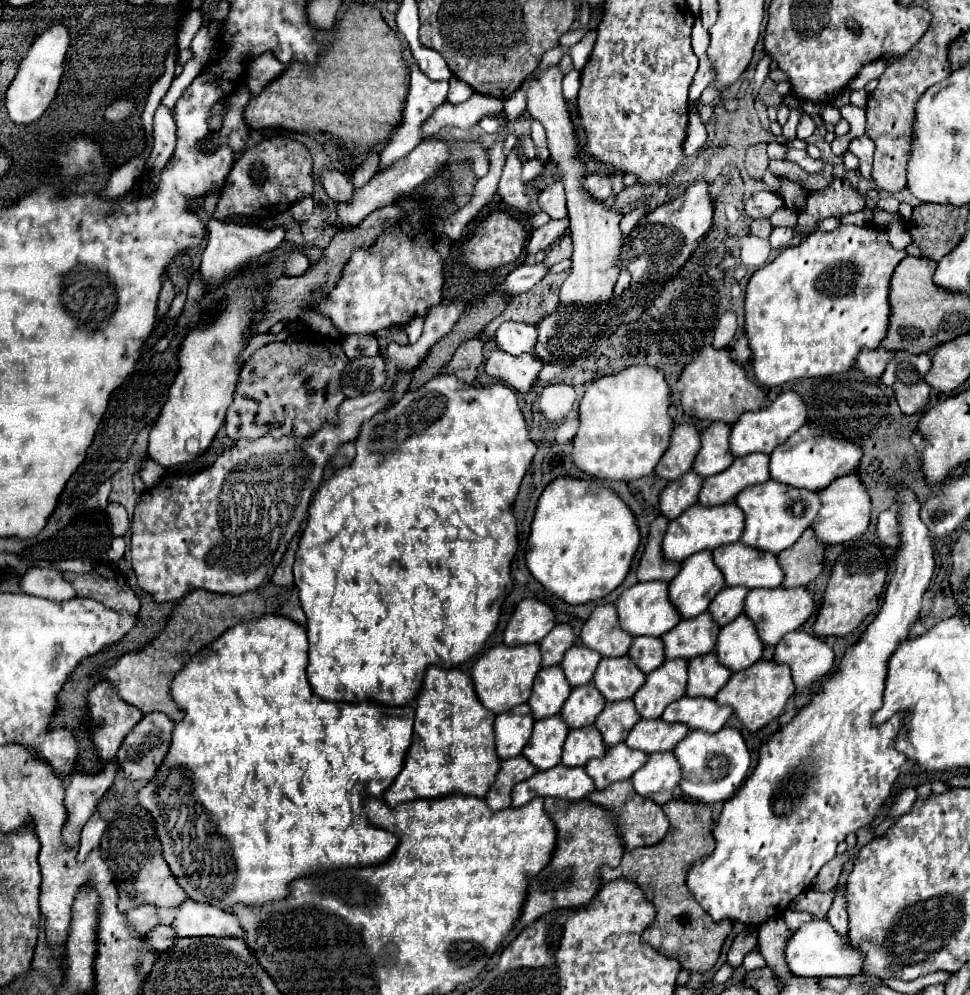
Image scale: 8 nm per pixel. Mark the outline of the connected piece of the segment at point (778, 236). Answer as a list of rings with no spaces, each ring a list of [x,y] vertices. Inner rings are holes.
[[[774,228],[770,234],[770,244],[774,250],[784,248],[790,244],[790,240],[794,238],[794,230],[792,228]]]

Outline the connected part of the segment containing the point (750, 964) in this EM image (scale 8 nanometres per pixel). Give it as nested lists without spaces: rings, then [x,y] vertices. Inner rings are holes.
[[[752,950],[746,958],[744,958],[744,964],[742,964],[748,972],[750,970],[756,970],[756,968],[764,968],[766,966],[766,960],[764,960],[764,956],[758,952],[758,950]]]

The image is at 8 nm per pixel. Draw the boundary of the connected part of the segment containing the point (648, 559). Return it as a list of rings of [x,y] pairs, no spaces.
[[[658,516],[650,526],[650,536],[648,536],[648,542],[644,548],[644,556],[642,556],[638,572],[636,572],[640,582],[646,582],[646,580],[670,582],[682,568],[680,562],[668,562],[662,554],[662,538],[666,534],[668,522],[670,520],[666,516]]]

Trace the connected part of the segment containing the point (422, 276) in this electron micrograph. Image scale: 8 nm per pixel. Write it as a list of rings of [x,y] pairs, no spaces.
[[[394,228],[392,232],[380,236],[372,250],[356,250],[350,262],[344,266],[338,284],[334,286],[330,296],[316,306],[316,312],[328,316],[334,322],[334,326],[342,332],[342,336],[374,334],[384,328],[404,326],[414,316],[426,316],[432,306],[442,302],[442,286],[444,286],[444,262],[434,250],[432,242],[434,242],[432,232],[410,238],[400,228]]]

